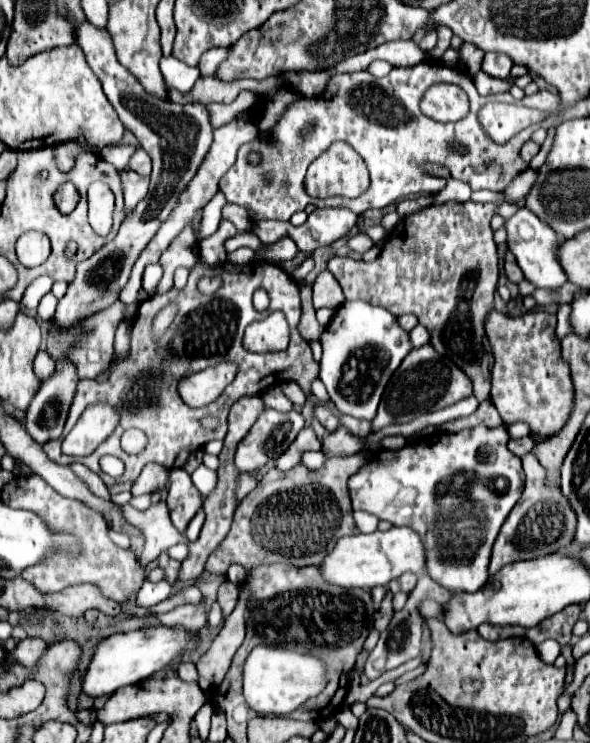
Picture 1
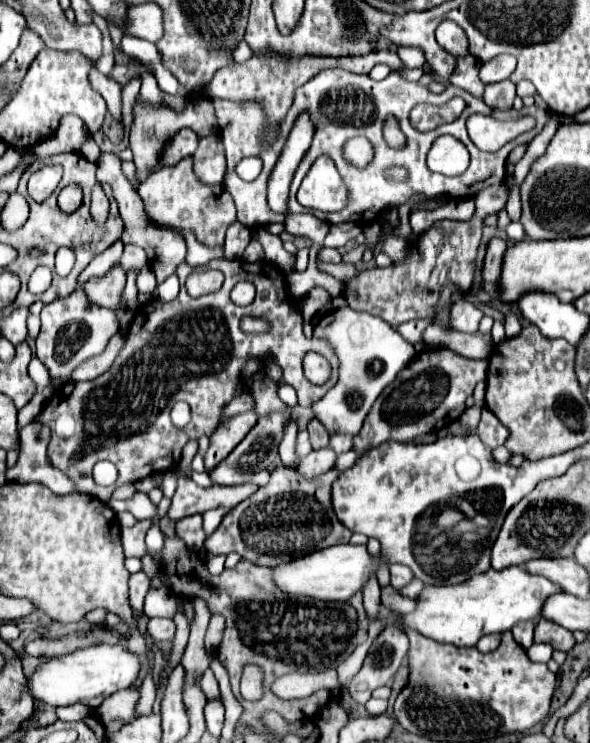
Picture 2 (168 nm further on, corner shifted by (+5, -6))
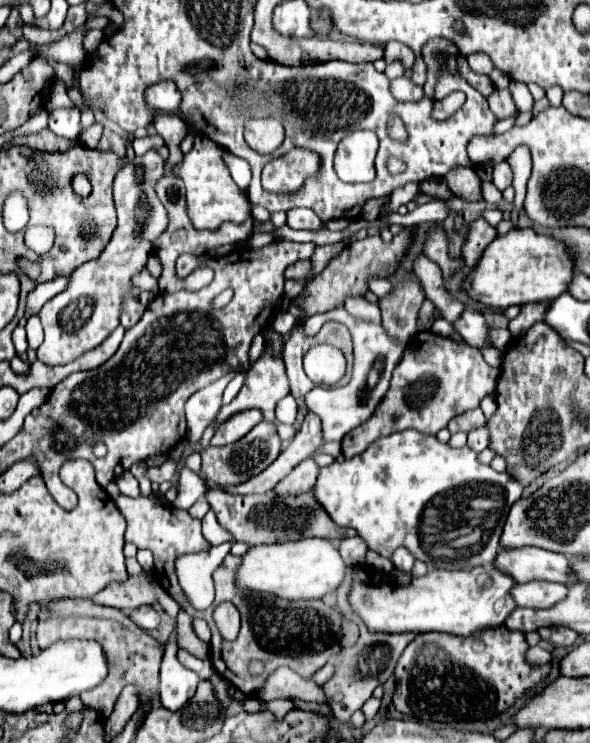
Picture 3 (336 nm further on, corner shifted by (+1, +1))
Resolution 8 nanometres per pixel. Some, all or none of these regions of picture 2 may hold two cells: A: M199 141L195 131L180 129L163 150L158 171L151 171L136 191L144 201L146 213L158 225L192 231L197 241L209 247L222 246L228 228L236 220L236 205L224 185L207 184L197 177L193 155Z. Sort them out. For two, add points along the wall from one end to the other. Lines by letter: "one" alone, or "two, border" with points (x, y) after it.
A: two, border (192, 156), (185, 156), (176, 163), (159, 167)

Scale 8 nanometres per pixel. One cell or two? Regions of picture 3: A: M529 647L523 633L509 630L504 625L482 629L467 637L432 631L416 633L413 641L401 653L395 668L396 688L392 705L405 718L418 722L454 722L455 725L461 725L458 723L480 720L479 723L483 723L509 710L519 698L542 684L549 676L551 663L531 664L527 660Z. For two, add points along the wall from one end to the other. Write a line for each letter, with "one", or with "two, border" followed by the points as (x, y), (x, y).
A: one

